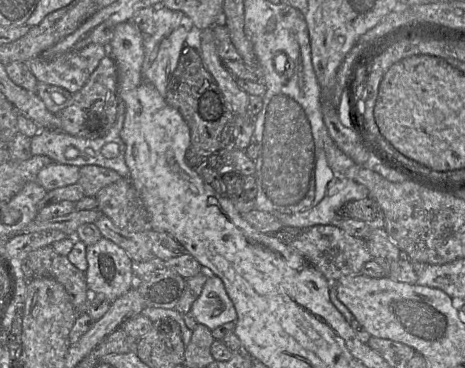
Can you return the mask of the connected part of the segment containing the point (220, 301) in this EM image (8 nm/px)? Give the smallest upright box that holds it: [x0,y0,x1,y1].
[191,266,237,331]

